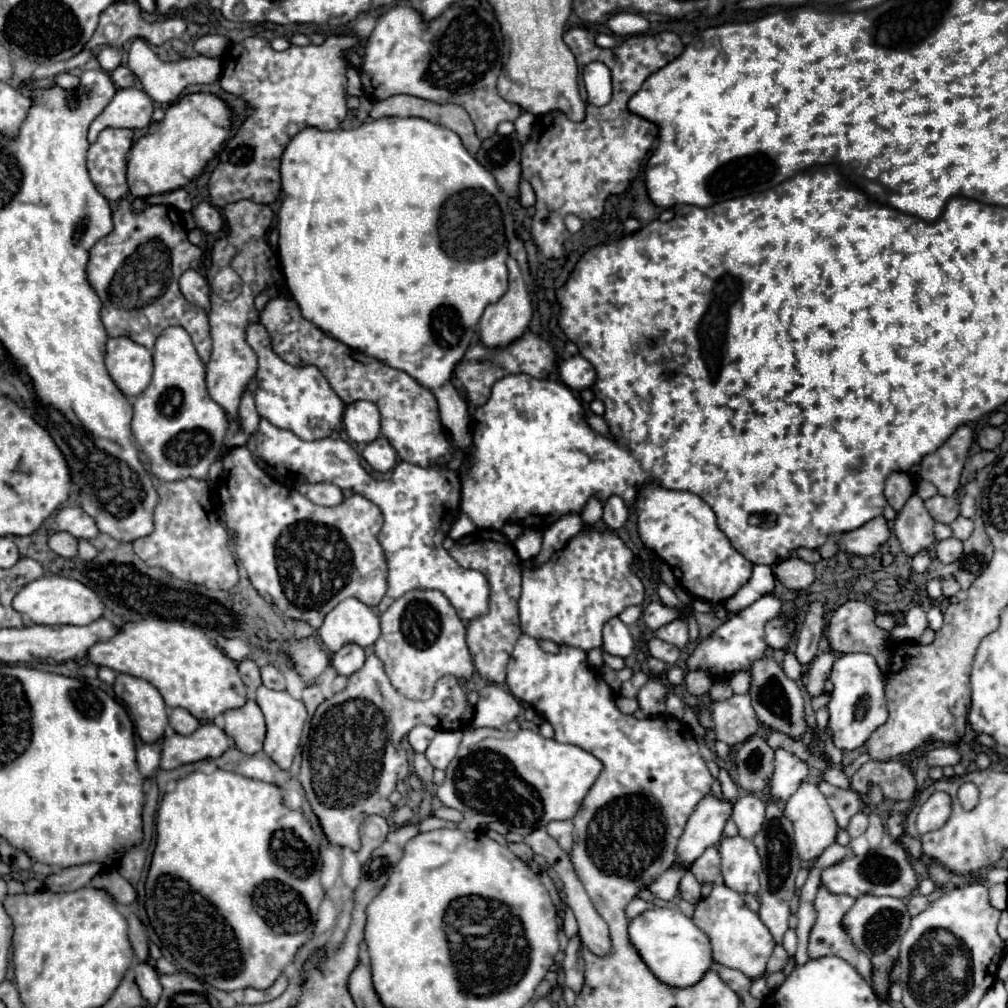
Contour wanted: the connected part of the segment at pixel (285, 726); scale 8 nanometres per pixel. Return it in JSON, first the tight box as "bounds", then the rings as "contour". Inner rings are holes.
{"bounds":[254,686,306,770],"contour":[[[260,686],[254,692],[254,700],[260,706],[260,710],[266,718],[266,726],[268,726],[266,740],[264,740],[264,754],[268,758],[272,758],[282,770],[288,770],[292,766],[294,754],[298,750],[300,736],[302,736],[302,728],[304,728],[304,722],[306,722],[306,706],[300,700],[292,698],[288,692],[270,690],[266,686]]]}

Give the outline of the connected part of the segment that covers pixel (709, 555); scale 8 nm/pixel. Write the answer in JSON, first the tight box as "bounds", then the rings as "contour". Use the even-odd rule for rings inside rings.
{"bounds":[636,484,752,604],"contour":[[[656,484],[642,486],[636,502],[638,534],[644,546],[660,556],[694,600],[718,604],[734,596],[752,574],[752,562],[732,548],[724,532],[716,524],[712,508],[690,492],[674,492]]]}

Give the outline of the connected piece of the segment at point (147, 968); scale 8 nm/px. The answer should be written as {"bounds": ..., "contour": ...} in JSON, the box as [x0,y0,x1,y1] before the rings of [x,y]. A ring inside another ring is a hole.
{"bounds":[134,962,162,1006],"contour":[[[136,962],[134,964],[134,982],[138,984],[138,990],[140,990],[142,998],[150,1006],[156,1006],[156,1002],[158,1002],[158,998],[162,994],[162,986],[158,982],[158,972],[154,970],[154,966]]]}

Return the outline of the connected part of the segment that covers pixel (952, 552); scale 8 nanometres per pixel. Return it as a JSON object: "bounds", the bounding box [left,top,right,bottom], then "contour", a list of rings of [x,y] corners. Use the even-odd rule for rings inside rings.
{"bounds":[934,538,962,564],"contour":[[[948,538],[948,540],[940,540],[934,546],[936,558],[944,564],[950,564],[954,560],[958,560],[958,556],[962,554],[962,542],[958,538]]]}

